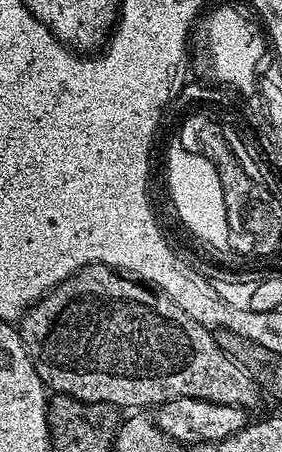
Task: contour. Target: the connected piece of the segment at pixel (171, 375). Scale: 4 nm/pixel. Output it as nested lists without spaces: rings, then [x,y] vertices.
[[[95,264],[86,266],[83,270],[77,270],[68,280],[61,282],[56,288],[49,290],[40,301],[35,302],[33,306],[27,309],[26,313],[20,319],[20,333],[22,343],[40,376],[40,380],[56,394],[67,394],[76,400],[85,402],[103,402],[115,408],[122,406],[134,406],[130,408],[157,408],[168,400],[177,398],[199,398],[208,400],[216,404],[232,404],[243,408],[251,408],[258,402],[260,391],[251,378],[234,363],[231,358],[216,344],[214,334],[207,327],[201,326],[184,308],[180,308],[166,294],[160,290],[151,288],[143,284],[133,276],[127,276],[119,271],[114,270],[111,266],[105,264]]]

